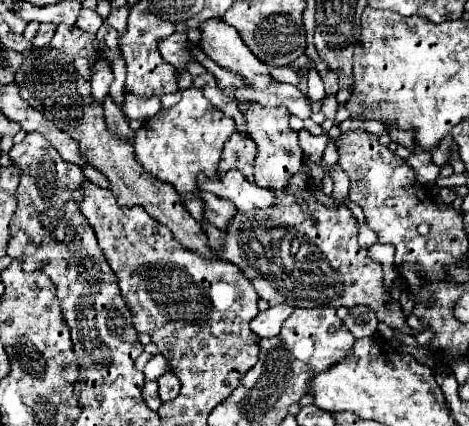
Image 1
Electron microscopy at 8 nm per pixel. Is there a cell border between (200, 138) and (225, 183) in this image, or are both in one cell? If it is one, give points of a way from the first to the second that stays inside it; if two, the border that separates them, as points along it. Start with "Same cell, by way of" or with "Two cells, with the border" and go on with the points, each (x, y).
Two cells, with the border (201, 191), (199, 189), (198, 183), (196, 182), (197, 177), (199, 177), (199, 175), (205, 174), (205, 177), (216, 179), (219, 176), (219, 173)

